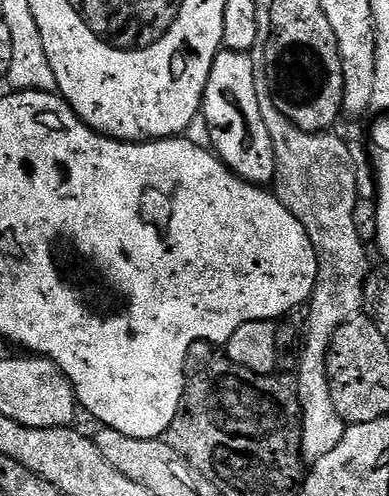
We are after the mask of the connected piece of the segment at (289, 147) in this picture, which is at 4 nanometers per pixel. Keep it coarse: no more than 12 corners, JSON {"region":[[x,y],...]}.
{"region":[[255,72],[274,194],[317,253],[299,355],[303,462],[348,424],[329,393],[331,338],[363,310],[357,160],[303,131]]}

